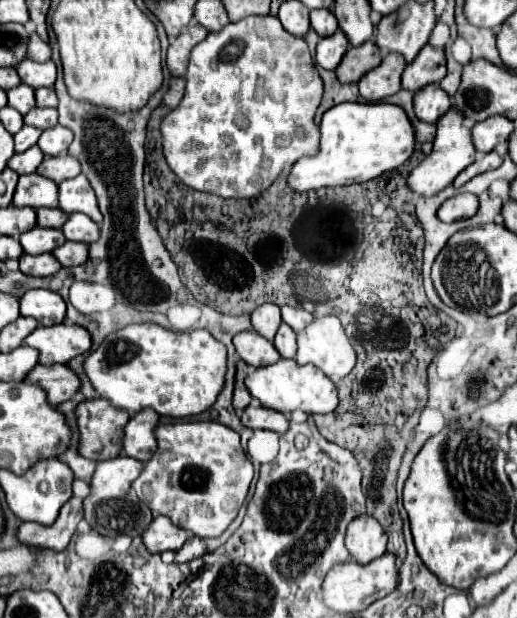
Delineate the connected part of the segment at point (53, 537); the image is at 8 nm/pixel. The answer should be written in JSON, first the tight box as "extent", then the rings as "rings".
{"extent":[16,497,82,551],"rings":[[[72,497],[60,509],[58,519],[50,527],[38,525],[38,523],[22,523],[18,527],[16,537],[22,545],[28,545],[28,547],[60,551],[68,547],[80,521],[82,521],[82,499]]]}

